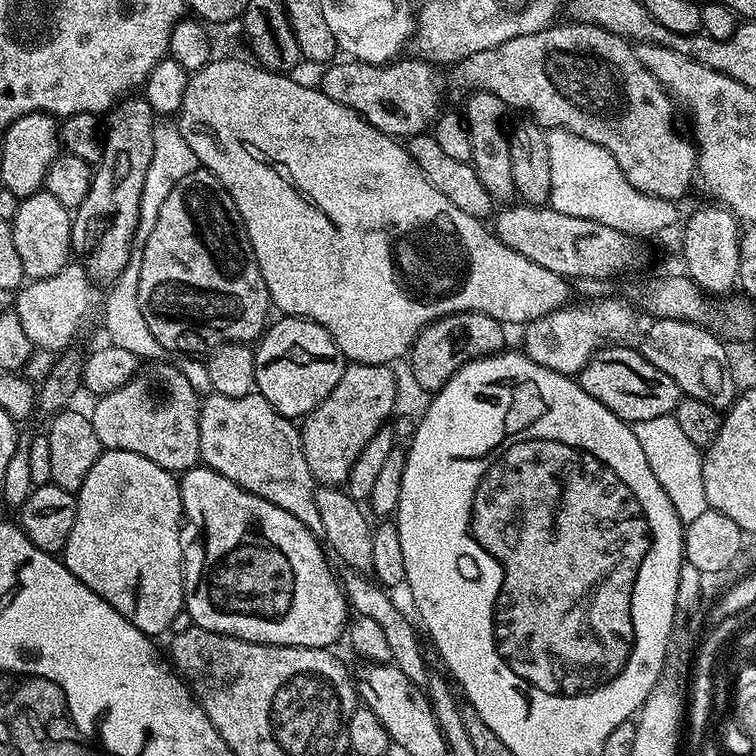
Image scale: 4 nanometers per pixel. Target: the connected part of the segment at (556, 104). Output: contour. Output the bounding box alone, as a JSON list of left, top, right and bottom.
[459,22,696,201]

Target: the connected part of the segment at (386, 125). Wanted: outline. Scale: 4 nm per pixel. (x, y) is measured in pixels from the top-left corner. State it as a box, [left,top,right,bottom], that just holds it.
[318,58,440,138]

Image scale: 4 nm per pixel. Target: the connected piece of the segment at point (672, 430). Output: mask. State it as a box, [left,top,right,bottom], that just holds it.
[632,415,707,514]

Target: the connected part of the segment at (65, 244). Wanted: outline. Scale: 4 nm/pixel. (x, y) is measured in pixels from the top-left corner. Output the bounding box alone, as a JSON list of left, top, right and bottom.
[10,190,73,280]

